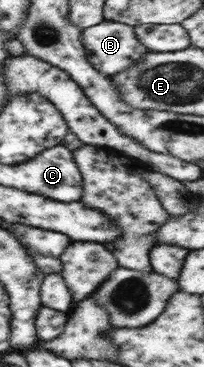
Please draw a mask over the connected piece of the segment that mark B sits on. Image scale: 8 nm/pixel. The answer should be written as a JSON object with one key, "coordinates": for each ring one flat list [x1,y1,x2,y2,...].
{"coordinates":[[109,20,84,28,81,41,90,64,108,77,127,70,149,52,136,40,129,24]]}

